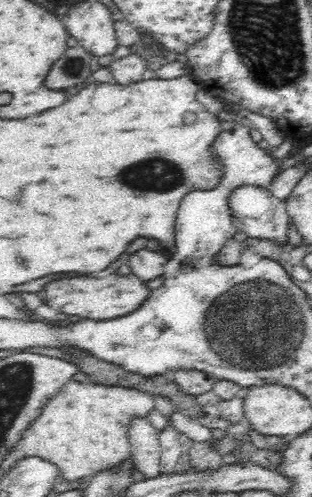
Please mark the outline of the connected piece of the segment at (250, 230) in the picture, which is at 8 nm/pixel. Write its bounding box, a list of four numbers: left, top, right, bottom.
[228,185,290,240]

